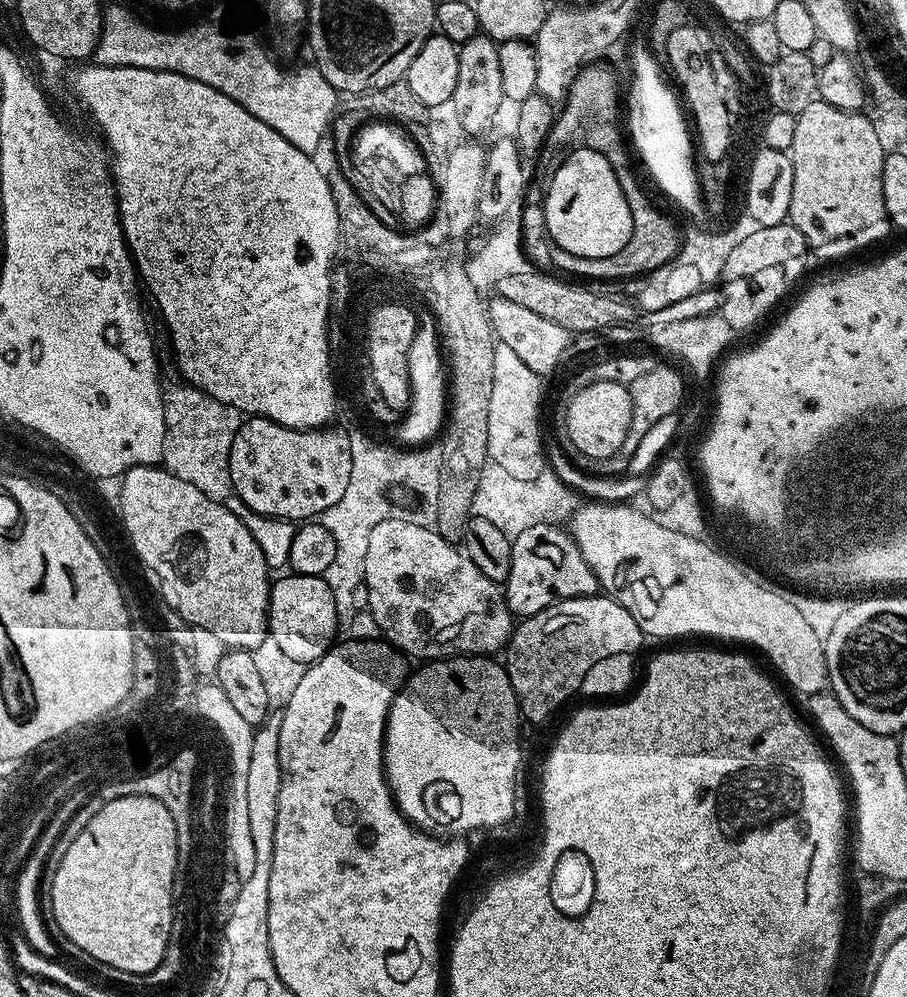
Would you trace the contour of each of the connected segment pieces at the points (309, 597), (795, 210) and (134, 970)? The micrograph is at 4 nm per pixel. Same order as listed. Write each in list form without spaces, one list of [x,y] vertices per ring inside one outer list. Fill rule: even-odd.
[[[284,574],[280,581],[271,585],[266,605],[266,621],[268,620],[268,632],[272,635],[271,642],[274,648],[295,662],[305,665],[321,660],[327,654],[337,639],[336,632],[340,628],[338,612],[335,609],[334,597],[330,587],[323,576],[297,576],[295,574]]]
[[[811,100],[796,116],[790,155],[794,166],[794,190],[788,220],[805,235],[813,257],[836,260],[887,238],[890,225],[886,202],[882,198],[882,166],[886,151],[878,140],[874,124],[863,111],[847,112],[830,106],[825,100]]]
[[[150,796],[116,797],[86,822],[86,830],[78,834],[66,858],[62,858],[58,874],[54,874],[52,917],[74,946],[82,946],[98,962],[106,962],[106,966],[114,966],[130,976],[146,974],[162,962],[171,937],[175,874],[176,827],[166,806]]]

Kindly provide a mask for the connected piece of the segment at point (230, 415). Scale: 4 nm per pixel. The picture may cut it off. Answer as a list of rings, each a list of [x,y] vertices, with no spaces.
[[[187,383],[165,391],[163,467],[180,481],[190,482],[211,500],[221,502],[233,495],[229,456],[238,430],[246,422],[237,407],[218,402],[212,395]]]

